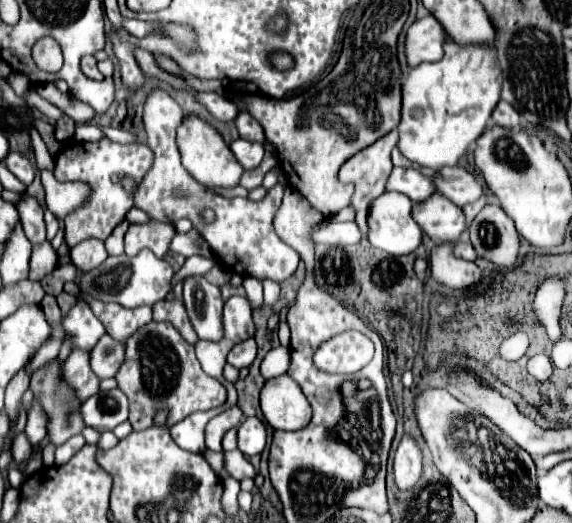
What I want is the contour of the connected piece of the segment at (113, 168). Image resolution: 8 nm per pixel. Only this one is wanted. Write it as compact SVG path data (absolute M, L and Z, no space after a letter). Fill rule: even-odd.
M101 138L97 142L77 142L67 146L57 158L55 158L55 178L61 182L73 182L83 180L91 186L93 194L91 200L65 218L65 240L69 246L79 244L87 238L101 238L105 240L113 228L125 220L125 214L135 206L133 196L145 178L145 174L153 166L153 154L151 148L145 142L133 142L133 144L119 144L109 138ZM111 174L117 174L119 178L133 178L135 190L129 192L121 182L113 182Z

